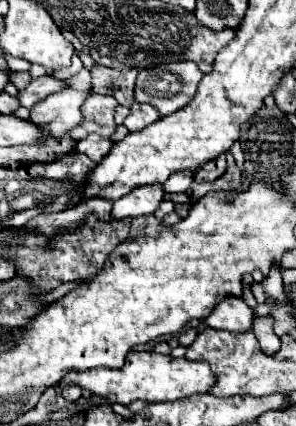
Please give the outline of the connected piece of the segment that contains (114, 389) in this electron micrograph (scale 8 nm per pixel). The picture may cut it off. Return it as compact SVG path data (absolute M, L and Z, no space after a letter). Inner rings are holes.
M130 350L126 356L126 364L118 370L88 370L88 372L74 372L68 374L62 382L62 386L78 384L96 396L106 398L112 404L130 404L134 400L144 402L174 402L180 398L188 398L194 394L206 394L214 386L214 374L210 370L208 362L194 362L188 358L172 358L158 352L138 352Z

